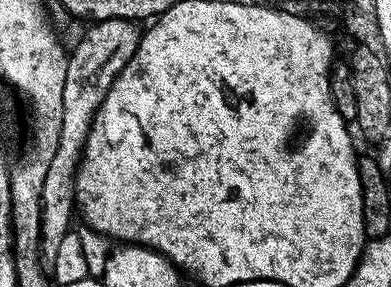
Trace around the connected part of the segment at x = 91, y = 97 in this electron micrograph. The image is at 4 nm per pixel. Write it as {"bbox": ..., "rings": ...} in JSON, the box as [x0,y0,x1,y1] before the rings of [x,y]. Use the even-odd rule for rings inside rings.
{"bbox":[37,18,141,265],"rings":[[[109,18],[97,20],[91,28],[70,49],[65,66],[65,90],[61,93],[61,132],[57,150],[45,173],[45,184],[41,191],[41,224],[37,252],[42,263],[54,265],[62,239],[72,231],[71,215],[76,215],[75,175],[79,169],[79,160],[83,157],[83,147],[89,138],[93,118],[99,115],[101,102],[105,94],[117,82],[121,70],[135,56],[139,46],[141,28],[136,21]]]}

